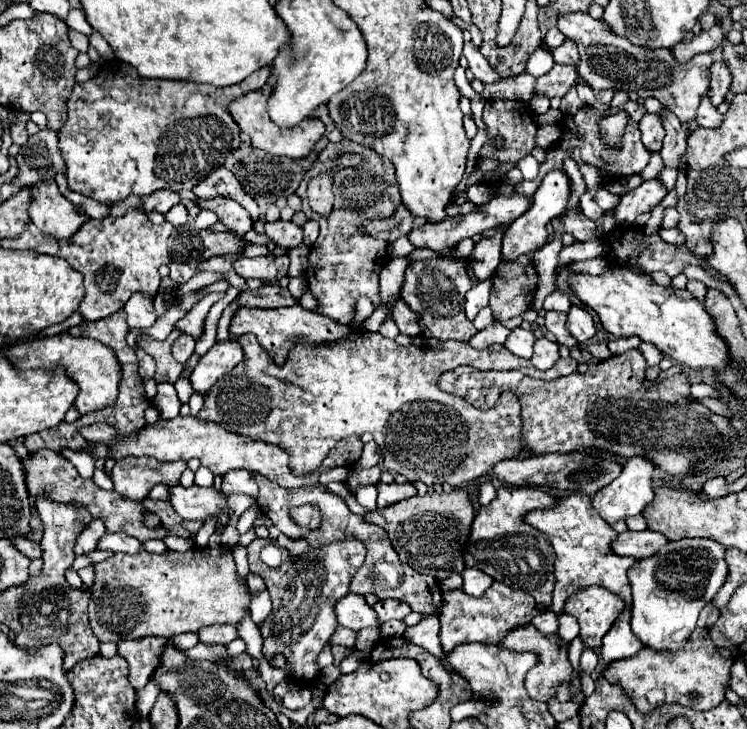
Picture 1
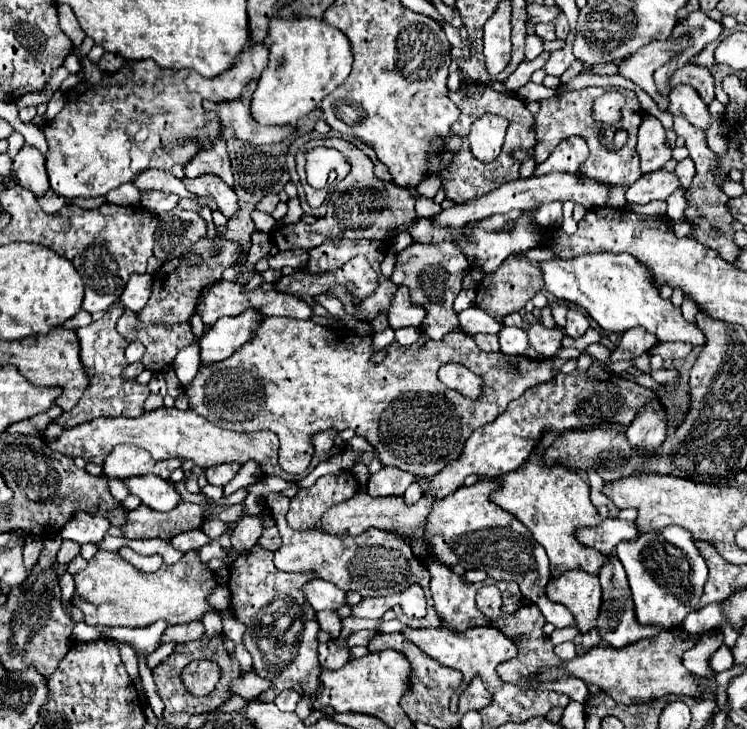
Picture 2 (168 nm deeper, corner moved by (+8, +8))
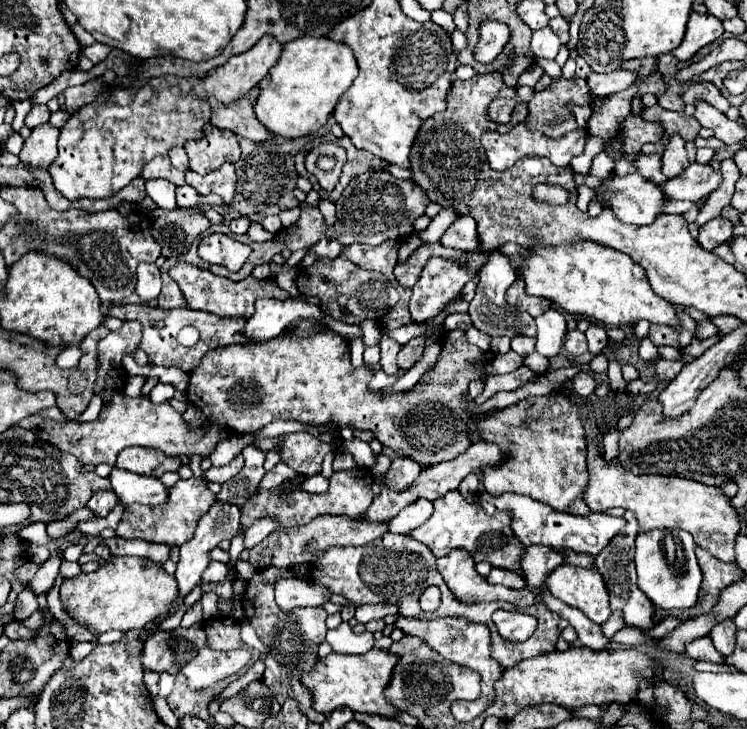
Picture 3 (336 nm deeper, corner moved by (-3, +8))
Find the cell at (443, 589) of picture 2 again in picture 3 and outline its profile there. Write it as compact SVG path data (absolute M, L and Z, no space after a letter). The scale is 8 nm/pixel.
M462 548L452 550L444 558L438 558L438 572L460 602L472 604L488 602L494 598L508 600L518 608L526 608L536 602L534 594L528 588L512 590L506 586L488 584L488 580L476 572L476 562L472 560L472 556L468 556L468 552L464 552Z

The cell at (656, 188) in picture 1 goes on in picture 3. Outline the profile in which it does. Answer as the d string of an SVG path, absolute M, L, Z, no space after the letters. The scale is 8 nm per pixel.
M692 162L678 178L670 178L668 184L662 184L664 194L670 200L692 200L698 202L710 196L722 182L722 172L710 164Z

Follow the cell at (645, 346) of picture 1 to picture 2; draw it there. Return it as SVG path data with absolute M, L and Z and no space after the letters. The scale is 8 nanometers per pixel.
M673 342L673 344L655 344L649 354L659 354L663 360L671 358L671 360L679 360L679 358L685 358L689 352L693 350L691 344L683 344L683 342Z

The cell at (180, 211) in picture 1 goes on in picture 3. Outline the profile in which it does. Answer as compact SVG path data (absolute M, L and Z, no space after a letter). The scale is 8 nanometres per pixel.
M146 180L146 192L162 210L174 210L176 198L174 198L176 186L168 180Z

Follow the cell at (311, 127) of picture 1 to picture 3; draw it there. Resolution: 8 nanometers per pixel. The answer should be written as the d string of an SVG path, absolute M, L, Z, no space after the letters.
M256 86L252 92L248 92L246 96L242 96L240 100L234 100L230 104L222 104L216 98L208 100L210 108L212 108L212 124L220 130L230 130L236 136L248 138L252 142L264 142L270 132L256 120L254 116L254 102L256 102L256 94L260 92L260 86Z

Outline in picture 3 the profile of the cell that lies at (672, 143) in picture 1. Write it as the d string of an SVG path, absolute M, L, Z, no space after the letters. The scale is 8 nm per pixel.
M692 12L690 20L688 20L688 32L686 32L680 48L676 48L672 54L678 60L690 60L702 46L718 40L722 36L722 32L724 32L722 20L718 20L712 14Z

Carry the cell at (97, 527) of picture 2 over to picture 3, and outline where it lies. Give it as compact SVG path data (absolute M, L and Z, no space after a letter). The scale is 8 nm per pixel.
M108 490L108 492L96 492L96 496L90 498L88 508L96 514L96 516L108 516L108 512L118 504L118 496Z

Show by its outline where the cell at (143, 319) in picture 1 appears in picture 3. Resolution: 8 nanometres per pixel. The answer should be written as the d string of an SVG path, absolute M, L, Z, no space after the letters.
M138 264L136 292L144 302L152 302L160 294L160 270L156 264Z

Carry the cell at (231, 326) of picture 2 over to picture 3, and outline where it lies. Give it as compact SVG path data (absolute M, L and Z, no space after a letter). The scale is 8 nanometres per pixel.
M290 296L286 300L260 298L256 300L256 312L246 320L244 334L254 342L268 342L282 334L292 322L302 318L322 318L324 312L316 304L308 304L304 298Z

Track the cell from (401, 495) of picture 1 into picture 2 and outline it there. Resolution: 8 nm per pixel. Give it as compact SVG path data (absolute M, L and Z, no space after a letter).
M383 466L381 472L369 476L367 492L371 496L401 496L413 482L415 482L413 474L393 466Z

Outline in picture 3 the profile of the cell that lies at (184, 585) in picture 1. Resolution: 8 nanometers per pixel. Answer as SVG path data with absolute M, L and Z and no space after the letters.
M114 556L112 562L100 566L100 570L96 570L96 572L92 572L92 574L84 574L84 572L80 572L78 576L64 580L62 586L60 586L60 602L62 602L62 608L64 608L64 610L66 610L66 612L68 612L78 624L82 624L82 626L86 626L86 628L90 628L90 630L96 630L96 632L100 632L100 634L102 634L102 632L108 632L108 630L128 632L128 630L134 630L134 628L142 628L144 624L152 622L152 620L158 618L160 614L164 616L164 614L168 614L168 612L172 612L172 610L178 610L178 608L174 608L174 600L176 600L176 596L178 596L178 586L176 586L176 578L174 578L174 576L166 574L158 564L154 564L154 562L146 560L146 558L130 558L130 556Z

